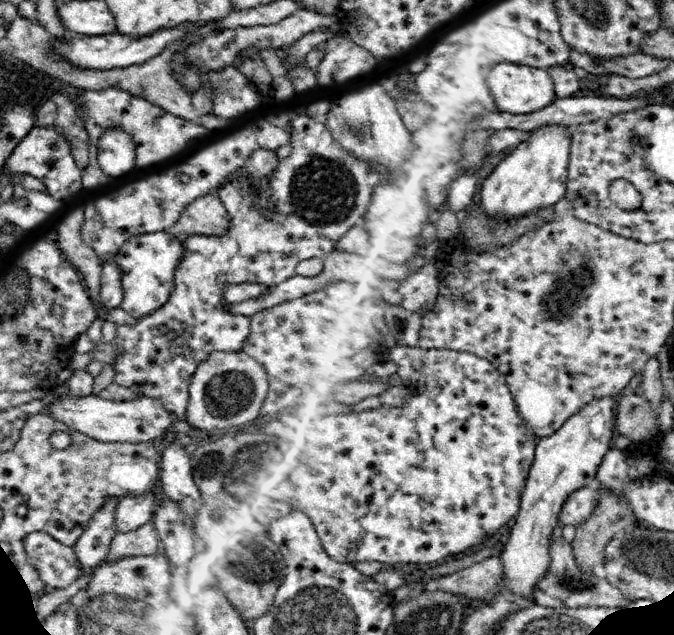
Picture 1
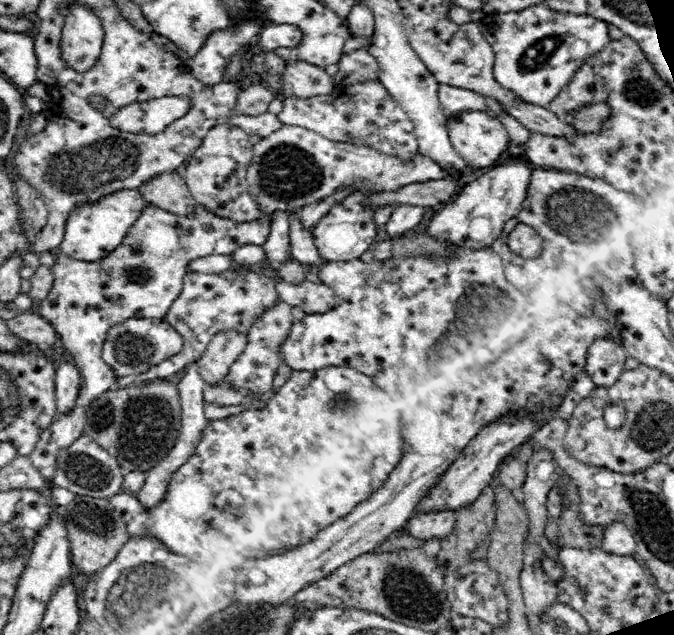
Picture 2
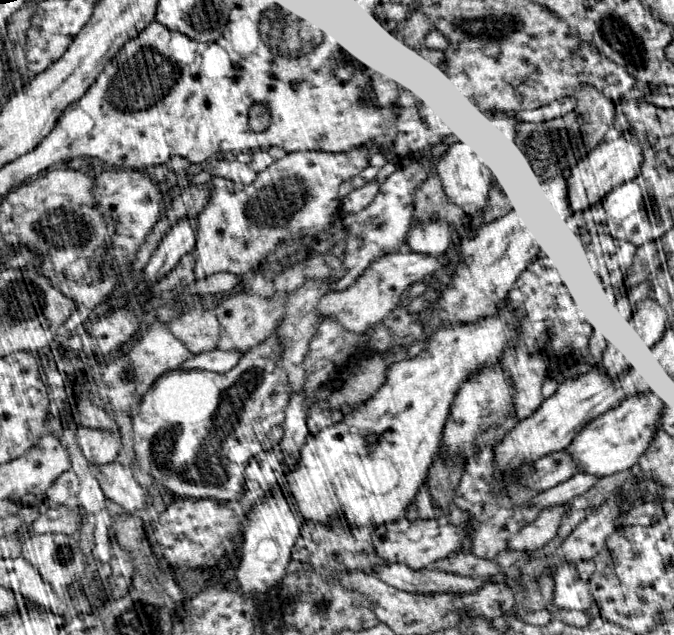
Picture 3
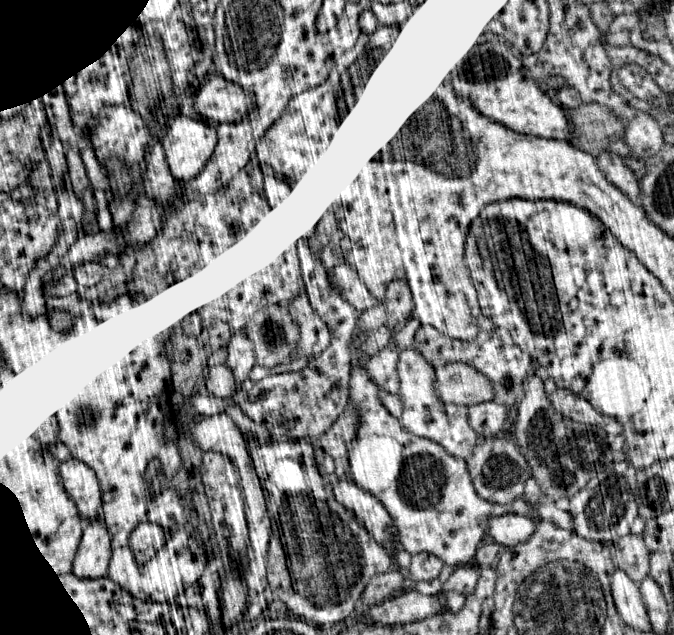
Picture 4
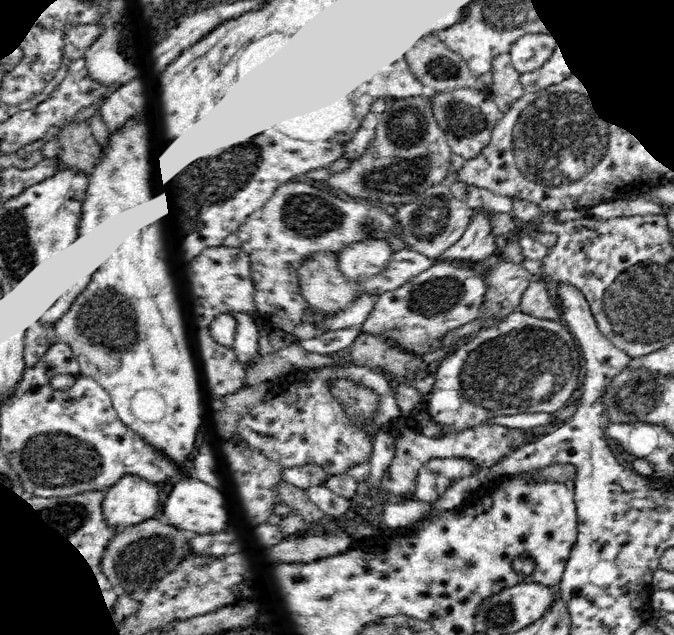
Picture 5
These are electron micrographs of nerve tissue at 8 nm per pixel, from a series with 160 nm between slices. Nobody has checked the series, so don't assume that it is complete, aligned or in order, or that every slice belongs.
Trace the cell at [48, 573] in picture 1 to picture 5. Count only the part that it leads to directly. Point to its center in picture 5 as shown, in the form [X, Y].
[529, 52]

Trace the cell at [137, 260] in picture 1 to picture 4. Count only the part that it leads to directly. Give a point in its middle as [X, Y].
[379, 522]

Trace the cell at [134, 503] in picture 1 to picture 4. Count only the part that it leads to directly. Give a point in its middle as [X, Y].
[628, 599]

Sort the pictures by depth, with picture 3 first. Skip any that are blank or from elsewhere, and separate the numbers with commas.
3, 5, 4, 2, 1

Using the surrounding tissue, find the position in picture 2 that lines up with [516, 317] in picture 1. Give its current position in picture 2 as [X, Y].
[423, 361]

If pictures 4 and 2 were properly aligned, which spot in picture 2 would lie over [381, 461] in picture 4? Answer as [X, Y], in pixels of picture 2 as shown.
[162, 246]

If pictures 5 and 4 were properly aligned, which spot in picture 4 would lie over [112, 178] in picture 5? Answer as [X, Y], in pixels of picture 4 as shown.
[533, 153]

